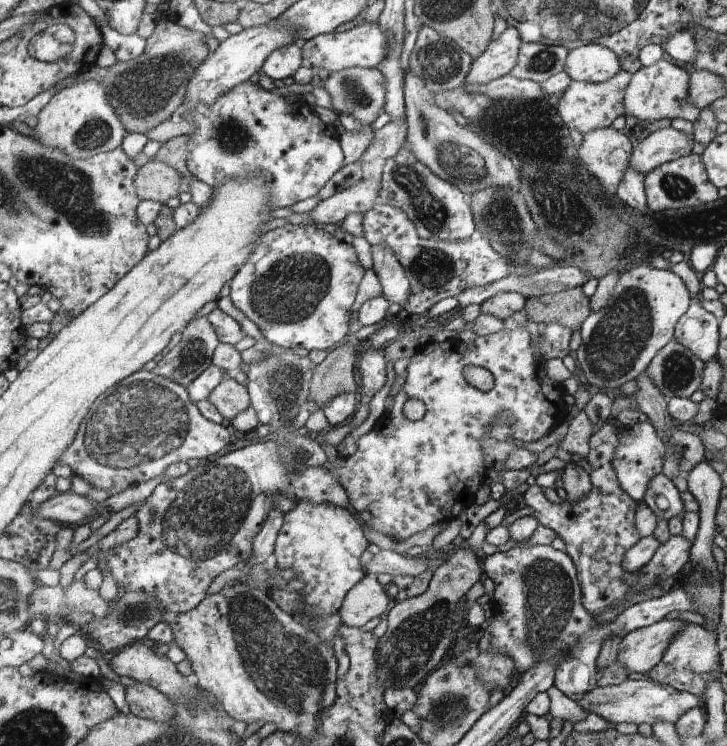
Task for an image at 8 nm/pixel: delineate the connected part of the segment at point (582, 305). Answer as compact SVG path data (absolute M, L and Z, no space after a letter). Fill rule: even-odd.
M583 287L545 294L532 301L530 320L540 322L561 322L574 330L582 330L583 324L594 312L591 298Z

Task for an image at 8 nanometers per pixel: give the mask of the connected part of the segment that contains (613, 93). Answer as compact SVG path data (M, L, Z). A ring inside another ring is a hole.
M623 68L614 78L606 82L574 81L561 98L559 106L565 121L572 130L579 130L584 135L592 133L594 129L612 127L618 117L627 115L626 93L634 80L634 75L635 69L628 72L628 69Z

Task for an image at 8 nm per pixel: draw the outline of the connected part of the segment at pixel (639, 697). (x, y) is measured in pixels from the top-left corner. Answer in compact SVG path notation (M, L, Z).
M628 679L619 685L599 686L579 700L579 703L590 712L595 712L615 725L620 722L644 722L655 725L660 721L675 722L691 708L701 706L702 700L688 691L679 691L674 687L663 685L660 681Z

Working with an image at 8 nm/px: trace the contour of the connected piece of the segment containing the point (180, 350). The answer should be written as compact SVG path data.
M202 315L183 330L181 341L161 360L154 372L189 387L213 365L220 344L217 327L209 315Z

